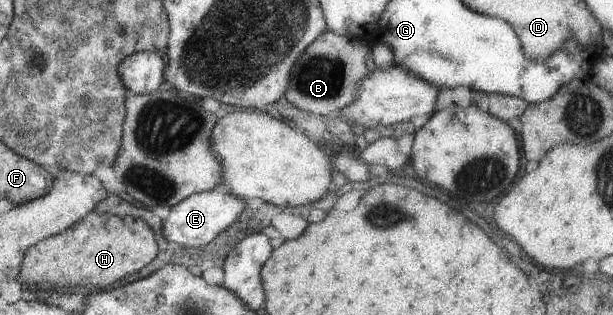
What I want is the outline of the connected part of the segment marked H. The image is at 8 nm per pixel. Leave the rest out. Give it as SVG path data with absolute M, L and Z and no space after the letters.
M91 210L71 227L29 246L20 261L16 280L29 286L37 283L67 288L82 285L101 291L127 273L145 267L157 252L156 236L142 219L120 218Z

